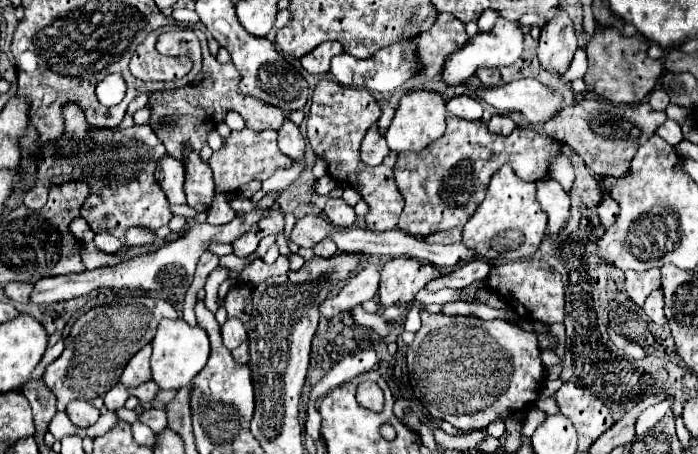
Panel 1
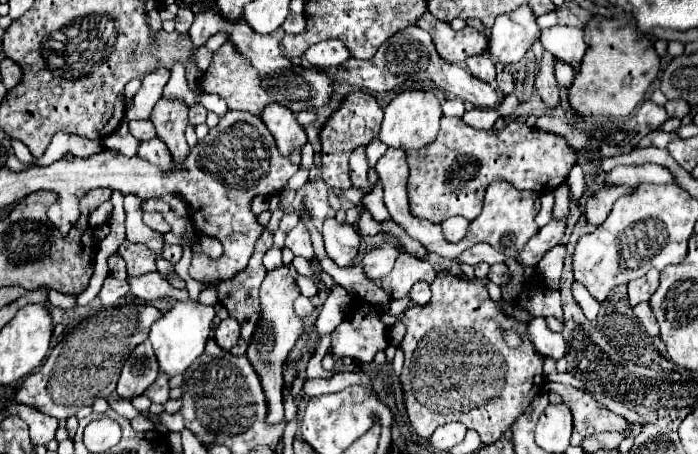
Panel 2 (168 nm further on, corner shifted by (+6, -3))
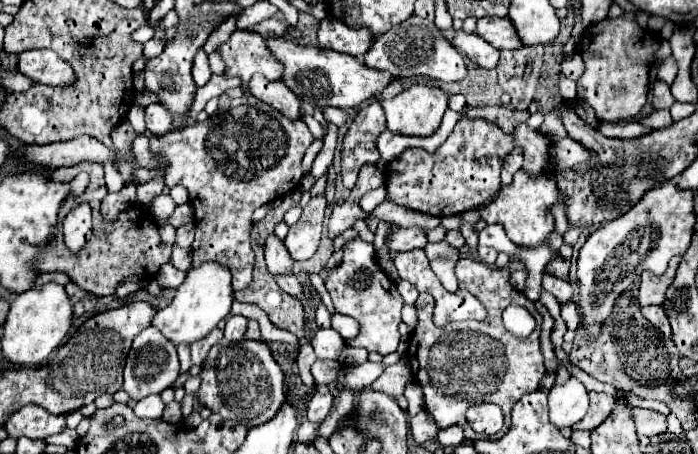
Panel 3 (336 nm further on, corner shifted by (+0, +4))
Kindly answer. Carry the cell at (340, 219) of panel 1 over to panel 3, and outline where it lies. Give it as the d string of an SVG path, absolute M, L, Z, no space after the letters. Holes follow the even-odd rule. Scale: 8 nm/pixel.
M359 237L343 243L343 259L339 269L333 269L325 281L325 287L333 299L335 311L353 317L359 323L359 335L345 341L345 347L365 347L367 351L377 351L387 355L397 351L399 343L399 323L403 299L393 289L389 277L379 269L375 261L375 249L371 243L361 241Z

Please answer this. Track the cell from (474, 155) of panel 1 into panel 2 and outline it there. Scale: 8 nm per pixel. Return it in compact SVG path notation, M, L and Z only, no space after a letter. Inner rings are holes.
M443 116L435 142L421 150L407 152L409 210L413 216L435 224L455 214L475 220L481 214L483 196L491 182L507 180L519 190L547 194L565 182L575 162L577 152L561 136L533 130L525 122L511 120L501 130L477 130L463 124L461 118Z

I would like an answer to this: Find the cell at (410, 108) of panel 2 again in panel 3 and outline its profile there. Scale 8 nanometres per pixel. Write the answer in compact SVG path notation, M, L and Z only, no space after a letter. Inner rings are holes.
M413 85L389 101L381 101L387 127L397 135L429 137L433 135L447 111L447 95L439 87Z

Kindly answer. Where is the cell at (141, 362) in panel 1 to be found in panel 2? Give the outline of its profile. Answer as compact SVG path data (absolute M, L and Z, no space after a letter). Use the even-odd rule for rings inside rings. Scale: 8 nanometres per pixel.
M145 340L125 360L117 384L117 394L127 400L141 396L157 380L157 376L159 376L159 364L151 348L151 342Z

